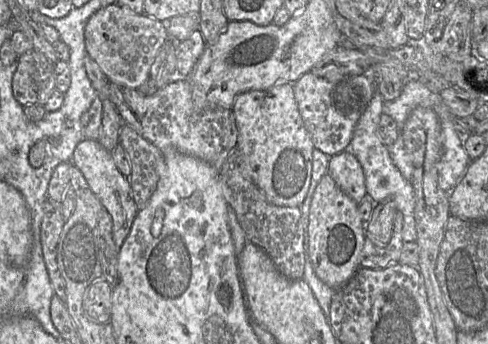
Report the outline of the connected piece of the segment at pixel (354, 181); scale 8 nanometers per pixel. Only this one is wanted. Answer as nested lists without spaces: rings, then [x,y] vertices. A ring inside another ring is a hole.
[[[345,150],[329,158],[328,174],[355,203],[366,196],[363,170],[355,156]]]

